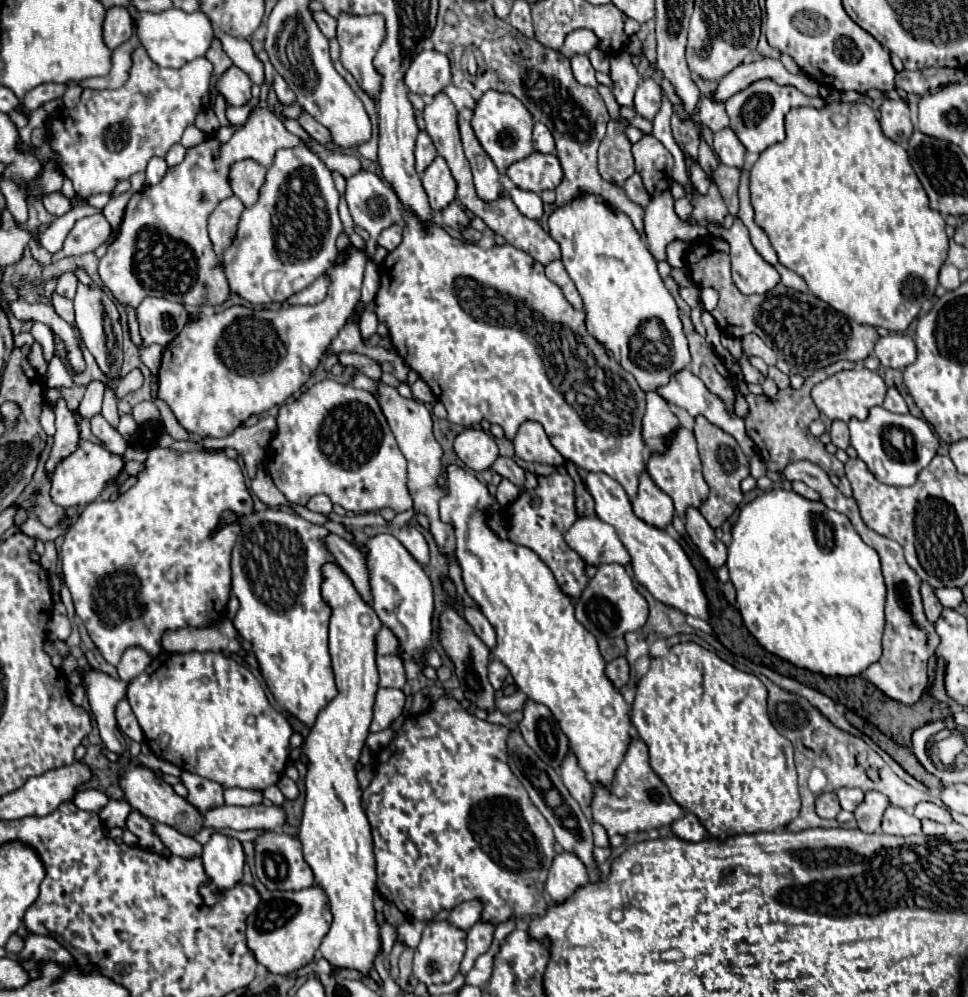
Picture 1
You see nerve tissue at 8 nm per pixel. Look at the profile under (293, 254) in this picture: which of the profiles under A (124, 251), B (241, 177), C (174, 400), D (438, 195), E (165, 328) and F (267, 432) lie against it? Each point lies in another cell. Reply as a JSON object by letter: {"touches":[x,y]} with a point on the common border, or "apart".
{"A":{"touches":[282,148]},"B":{"touches":[260,190]},"C":{"touches":[336,241]},"D":"apart","E":"apart","F":"apart"}

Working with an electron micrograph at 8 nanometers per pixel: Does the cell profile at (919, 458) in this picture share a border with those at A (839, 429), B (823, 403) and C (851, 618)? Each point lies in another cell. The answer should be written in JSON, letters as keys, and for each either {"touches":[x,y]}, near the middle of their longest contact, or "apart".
{"A":{"touches":[849,433]},"B":{"touches":[867,414]},"C":"apart"}

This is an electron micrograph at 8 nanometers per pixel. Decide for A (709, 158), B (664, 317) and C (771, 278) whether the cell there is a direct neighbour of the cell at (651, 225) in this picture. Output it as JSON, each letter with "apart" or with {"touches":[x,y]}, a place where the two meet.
{"A":"apart","B":{"touches":[648,249]},"C":{"touches":[711,231]}}

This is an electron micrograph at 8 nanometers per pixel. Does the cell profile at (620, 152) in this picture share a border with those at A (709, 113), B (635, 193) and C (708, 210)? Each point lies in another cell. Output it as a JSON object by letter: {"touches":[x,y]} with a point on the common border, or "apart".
{"A":"apart","B":{"touches":[627,178]},"C":"apart"}

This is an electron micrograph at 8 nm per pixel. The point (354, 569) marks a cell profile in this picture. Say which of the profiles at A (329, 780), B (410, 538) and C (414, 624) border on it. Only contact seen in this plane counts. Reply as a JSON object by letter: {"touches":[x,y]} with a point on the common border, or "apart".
{"A":{"touches":[352,582]},"B":"apart","C":{"touches":[368,577]}}

